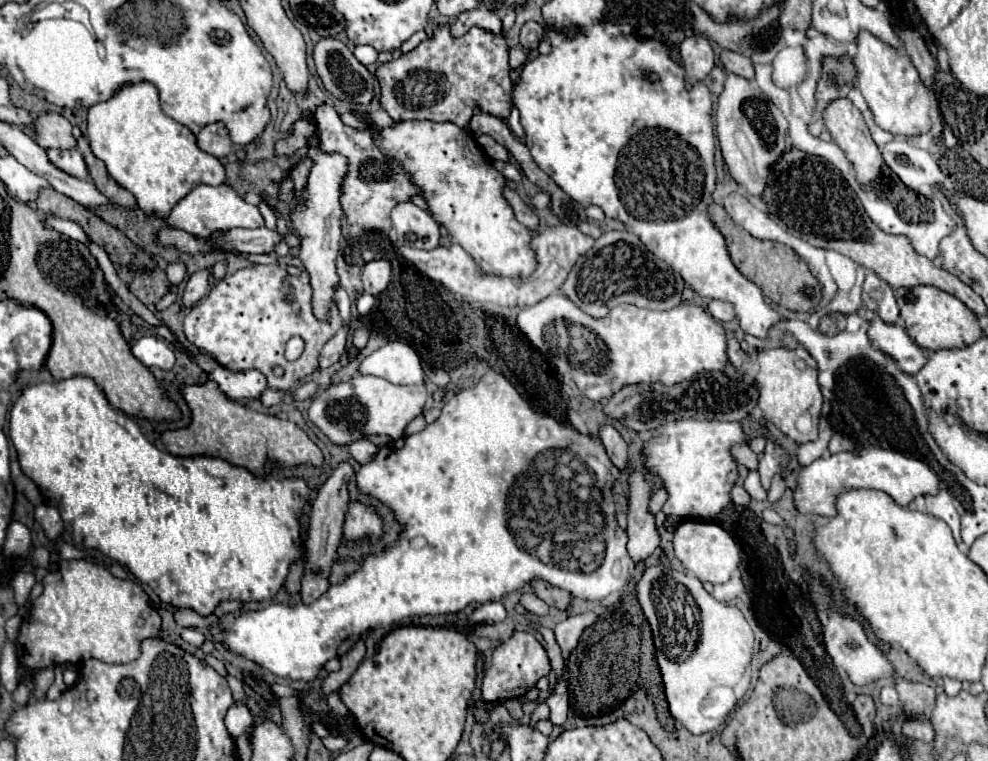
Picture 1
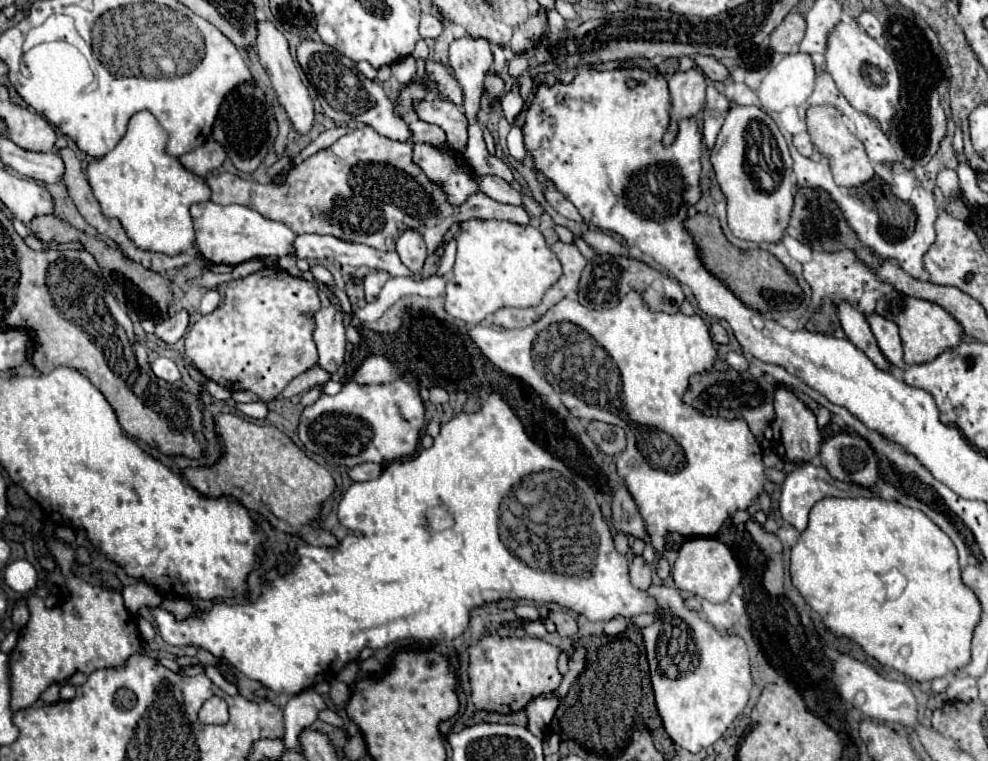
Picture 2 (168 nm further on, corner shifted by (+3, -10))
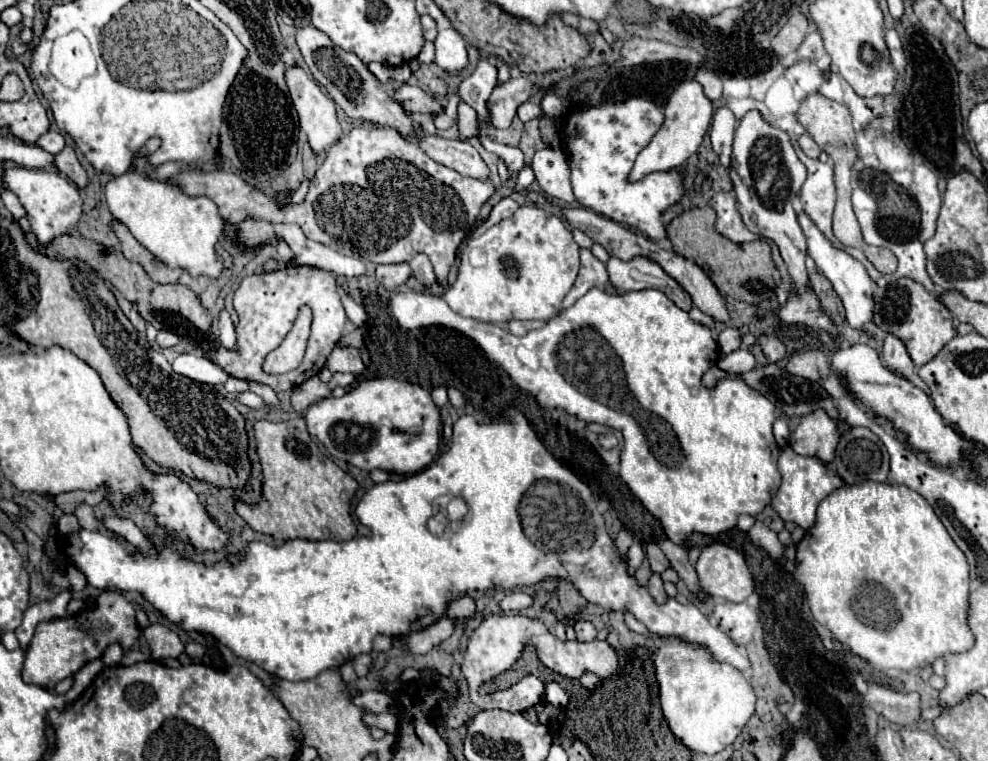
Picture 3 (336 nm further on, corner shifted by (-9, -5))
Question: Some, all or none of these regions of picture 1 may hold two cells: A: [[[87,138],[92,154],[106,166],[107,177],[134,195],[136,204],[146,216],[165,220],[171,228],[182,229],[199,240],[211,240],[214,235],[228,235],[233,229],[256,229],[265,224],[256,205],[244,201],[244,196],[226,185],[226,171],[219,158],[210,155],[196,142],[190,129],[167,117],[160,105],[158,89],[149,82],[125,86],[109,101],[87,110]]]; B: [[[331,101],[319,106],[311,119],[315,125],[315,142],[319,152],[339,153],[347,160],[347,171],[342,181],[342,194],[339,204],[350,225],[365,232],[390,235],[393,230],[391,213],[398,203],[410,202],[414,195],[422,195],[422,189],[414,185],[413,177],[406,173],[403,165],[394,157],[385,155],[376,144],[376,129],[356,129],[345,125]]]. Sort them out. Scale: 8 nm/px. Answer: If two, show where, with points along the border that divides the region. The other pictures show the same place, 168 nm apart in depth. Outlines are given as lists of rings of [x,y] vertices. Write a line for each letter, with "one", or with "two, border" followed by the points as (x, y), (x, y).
A: two, border (223, 183), (215, 185), (198, 184), (171, 209), (165, 220)
B: one

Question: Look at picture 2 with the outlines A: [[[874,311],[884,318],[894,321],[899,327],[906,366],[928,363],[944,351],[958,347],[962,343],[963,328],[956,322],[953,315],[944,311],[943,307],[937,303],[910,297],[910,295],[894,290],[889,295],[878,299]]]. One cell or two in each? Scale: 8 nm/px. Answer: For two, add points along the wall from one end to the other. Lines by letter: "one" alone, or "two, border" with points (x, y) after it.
A: one

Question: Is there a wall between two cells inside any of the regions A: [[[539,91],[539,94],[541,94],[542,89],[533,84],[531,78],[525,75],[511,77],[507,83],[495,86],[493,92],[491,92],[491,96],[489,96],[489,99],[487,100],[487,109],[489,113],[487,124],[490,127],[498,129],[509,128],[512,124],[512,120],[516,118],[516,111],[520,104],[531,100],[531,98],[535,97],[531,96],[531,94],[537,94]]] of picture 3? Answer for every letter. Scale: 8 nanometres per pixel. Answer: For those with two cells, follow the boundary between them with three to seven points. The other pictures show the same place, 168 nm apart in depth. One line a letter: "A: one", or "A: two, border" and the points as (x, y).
A: one

